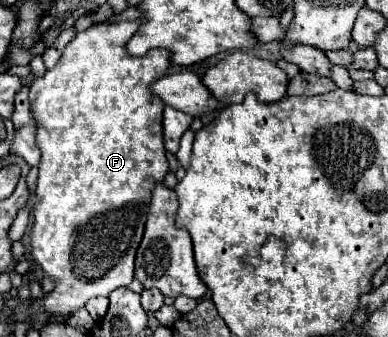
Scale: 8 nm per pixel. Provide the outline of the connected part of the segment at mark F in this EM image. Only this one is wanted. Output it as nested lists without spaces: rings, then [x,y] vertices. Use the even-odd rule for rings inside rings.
[[[129,20],[129,22],[103,22],[95,24],[83,32],[79,32],[63,50],[59,62],[55,68],[47,70],[43,78],[33,80],[29,100],[31,100],[31,112],[37,120],[37,146],[41,148],[41,164],[39,164],[39,180],[37,180],[37,190],[35,190],[35,208],[33,208],[33,228],[31,228],[31,258],[37,266],[43,268],[45,274],[49,274],[57,286],[51,294],[45,296],[45,308],[53,314],[69,316],[75,310],[83,308],[85,302],[93,296],[109,296],[115,288],[127,286],[133,280],[133,262],[135,262],[135,252],[137,246],[143,238],[145,230],[145,218],[149,212],[151,204],[151,192],[155,188],[155,182],[163,182],[165,174],[169,172],[167,158],[165,158],[165,146],[163,146],[163,132],[161,132],[161,118],[163,118],[163,108],[165,104],[151,92],[151,84],[163,76],[169,74],[171,70],[171,56],[163,50],[147,52],[143,58],[129,56],[125,50],[127,40],[139,30],[139,20]]]

